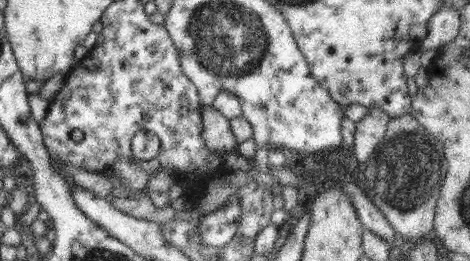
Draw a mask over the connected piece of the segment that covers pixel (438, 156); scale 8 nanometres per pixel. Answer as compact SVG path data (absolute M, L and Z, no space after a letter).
M408 113L389 118L382 141L367 162L359 163L354 182L360 186L370 201L377 205L395 231L416 243L424 238L434 239L430 236L430 231L434 225L436 200L440 195L440 185L444 183L444 175L446 175L446 159L444 159L442 143Z

